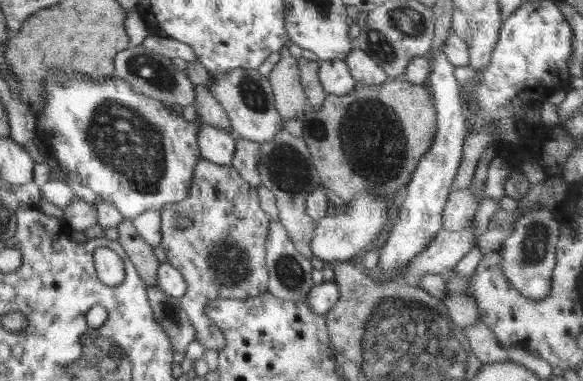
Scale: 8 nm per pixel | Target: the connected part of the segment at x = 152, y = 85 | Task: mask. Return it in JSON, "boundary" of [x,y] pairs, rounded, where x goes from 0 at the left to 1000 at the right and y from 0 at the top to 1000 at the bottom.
{"boundary":[[[245,115],[221,118],[214,131],[197,144],[196,194],[206,199],[230,239],[252,249],[254,255],[295,273],[314,278],[331,270],[334,257],[334,223],[326,215],[322,199],[309,186],[297,155],[283,142],[247,126]]]}

